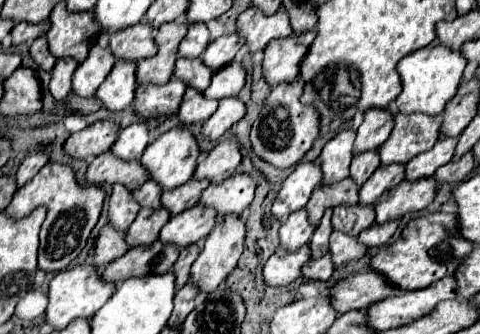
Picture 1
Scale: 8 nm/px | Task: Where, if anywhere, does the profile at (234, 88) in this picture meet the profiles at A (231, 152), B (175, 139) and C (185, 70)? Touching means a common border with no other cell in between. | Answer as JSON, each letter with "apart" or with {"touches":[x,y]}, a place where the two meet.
{"A":"apart","B":"apart","C":{"touches":[210,81]}}

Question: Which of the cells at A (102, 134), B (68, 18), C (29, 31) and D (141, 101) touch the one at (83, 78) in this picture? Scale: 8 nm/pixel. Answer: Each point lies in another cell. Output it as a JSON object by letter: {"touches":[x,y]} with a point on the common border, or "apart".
{"A":"apart","B":{"touches":[90,48]},"C":"apart","D":"apart"}

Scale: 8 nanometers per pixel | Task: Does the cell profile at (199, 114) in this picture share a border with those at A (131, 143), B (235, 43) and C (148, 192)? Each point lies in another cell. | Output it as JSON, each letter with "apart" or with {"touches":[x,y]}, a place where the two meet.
{"A":"apart","B":"apart","C":"apart"}

